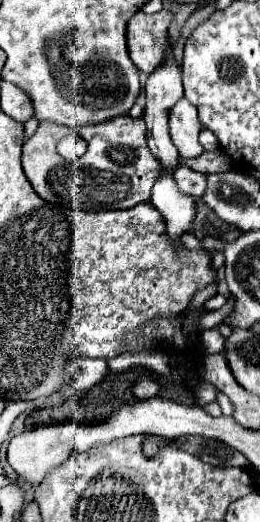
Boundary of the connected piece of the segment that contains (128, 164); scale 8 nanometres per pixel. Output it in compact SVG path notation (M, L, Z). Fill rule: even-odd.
M118 115L118 117L98 123L98 125L80 127L78 133L88 143L88 149L74 163L64 161L64 157L56 151L56 145L64 137L64 133L70 133L70 127L44 121L38 125L36 133L24 143L24 151L22 151L24 173L26 173L28 181L32 183L34 191L44 201L54 203L54 205L64 205L70 209L80 209L80 211L110 211L110 209L132 209L134 205L150 199L150 189L152 189L154 181L160 177L160 163L156 163L154 155L150 155L150 149L144 139L144 121L142 119L132 119L130 115Z

